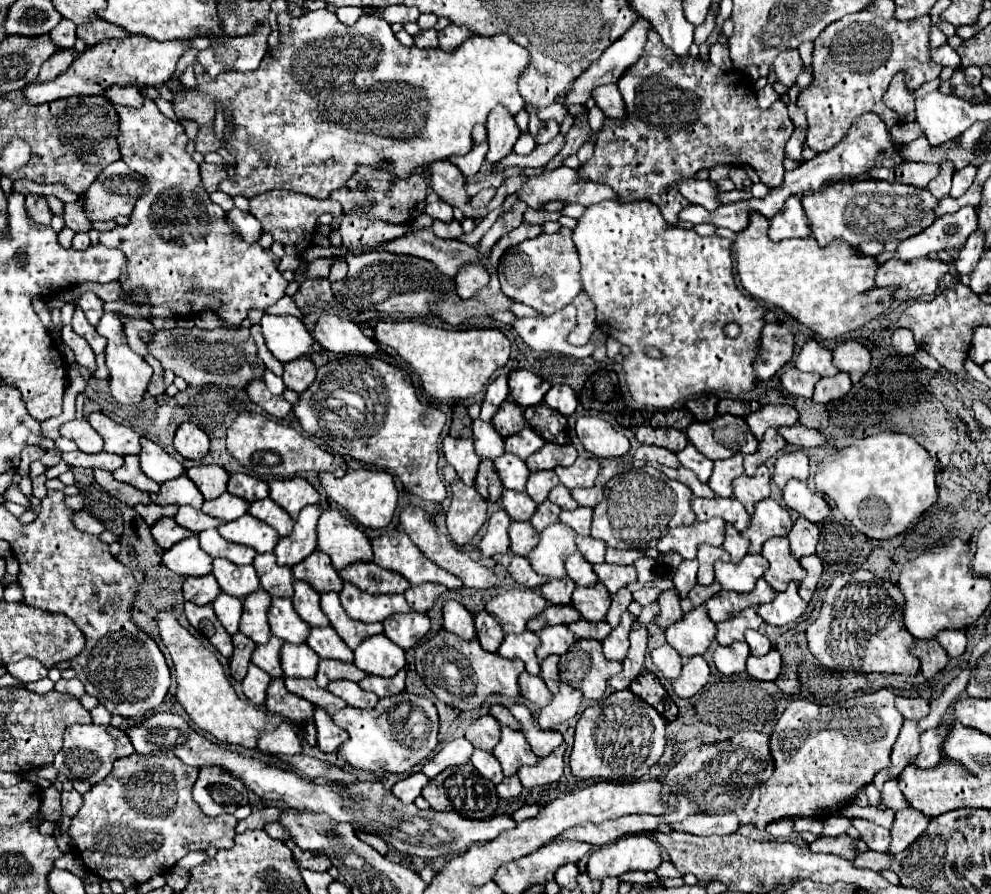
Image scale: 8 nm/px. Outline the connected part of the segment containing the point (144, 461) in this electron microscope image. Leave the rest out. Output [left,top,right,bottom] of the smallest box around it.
[139,438,185,484]

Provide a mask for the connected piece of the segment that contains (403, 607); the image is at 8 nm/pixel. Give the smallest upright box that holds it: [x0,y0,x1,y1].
[339,582,411,622]

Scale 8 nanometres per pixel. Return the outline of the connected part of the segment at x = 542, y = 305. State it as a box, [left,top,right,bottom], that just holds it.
[497,228,583,314]

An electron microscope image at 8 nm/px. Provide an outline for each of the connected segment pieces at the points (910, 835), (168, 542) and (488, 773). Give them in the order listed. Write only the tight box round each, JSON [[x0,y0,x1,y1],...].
[[889,806,929,854],[151,518,191,550],[471,750,503,784]]

